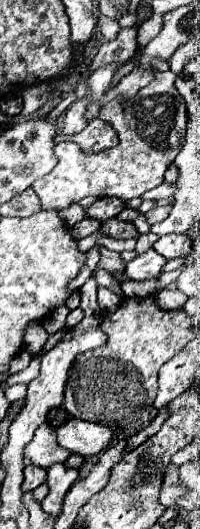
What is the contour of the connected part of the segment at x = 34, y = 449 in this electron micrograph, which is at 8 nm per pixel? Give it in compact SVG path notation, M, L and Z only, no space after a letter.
M48 423L40 425L34 433L34 439L26 445L24 455L32 459L34 465L48 469L54 463L66 463L66 459L70 457L70 453L66 453L64 449L60 449L56 445L56 439L52 435L52 427Z

